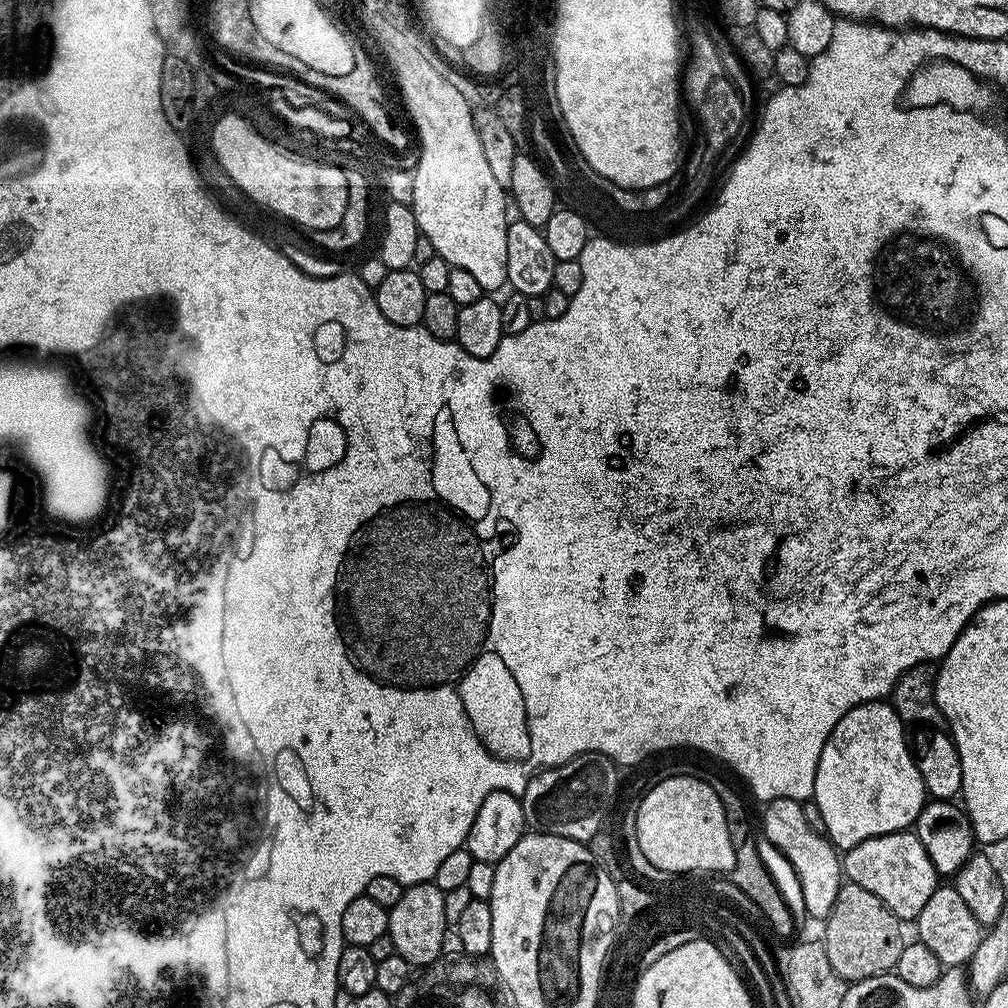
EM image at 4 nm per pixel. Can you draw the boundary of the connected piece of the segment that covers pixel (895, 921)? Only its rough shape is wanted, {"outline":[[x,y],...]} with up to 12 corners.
{"outline":[[841,883],[823,921],[834,974],[892,972],[902,921],[870,890]]}

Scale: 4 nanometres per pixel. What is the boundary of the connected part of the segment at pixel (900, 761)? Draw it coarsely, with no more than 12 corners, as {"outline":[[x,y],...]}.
{"outline":[[891,703],[854,706],[812,794],[840,850],[903,832],[922,774]]}

